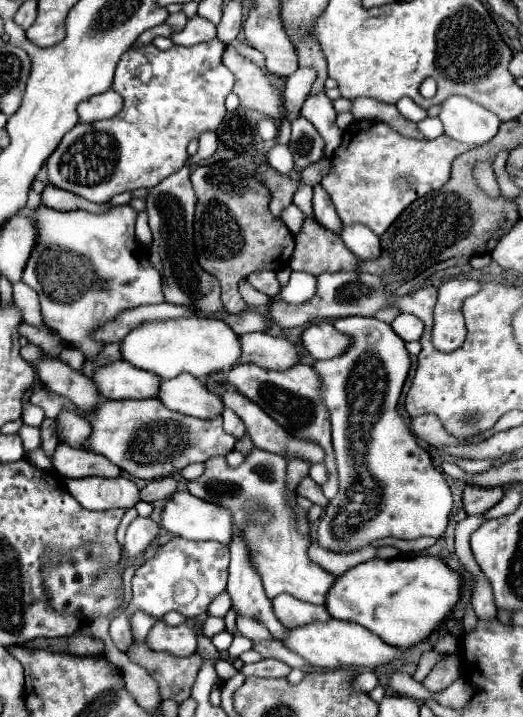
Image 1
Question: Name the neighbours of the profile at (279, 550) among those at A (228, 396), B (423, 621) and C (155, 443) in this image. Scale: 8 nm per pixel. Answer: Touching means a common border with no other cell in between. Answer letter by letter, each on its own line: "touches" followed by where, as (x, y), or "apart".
A: touches (272, 452)
B: touches (328, 589)
C: touches (213, 456)

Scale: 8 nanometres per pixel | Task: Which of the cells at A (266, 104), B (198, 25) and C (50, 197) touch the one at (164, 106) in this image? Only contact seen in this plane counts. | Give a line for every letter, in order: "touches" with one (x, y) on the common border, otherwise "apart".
A: touches (227, 67)
B: touches (194, 44)
C: touches (77, 194)

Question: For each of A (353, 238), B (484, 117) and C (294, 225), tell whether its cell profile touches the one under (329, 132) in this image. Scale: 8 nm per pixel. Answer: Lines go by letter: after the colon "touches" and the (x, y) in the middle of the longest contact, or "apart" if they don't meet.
A: apart
B: apart
C: apart

